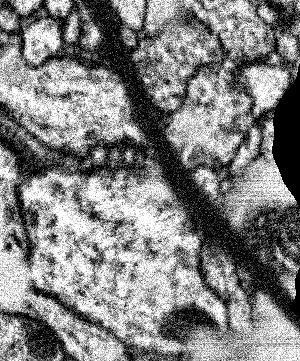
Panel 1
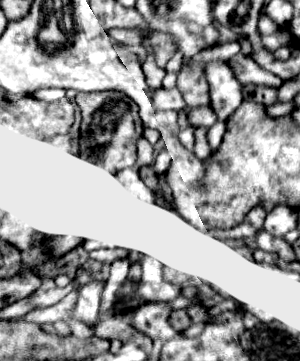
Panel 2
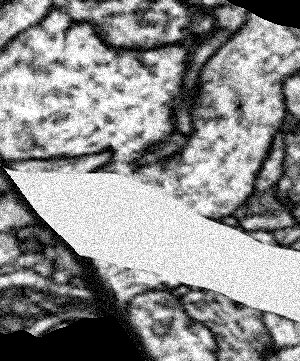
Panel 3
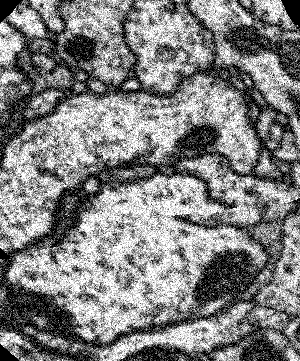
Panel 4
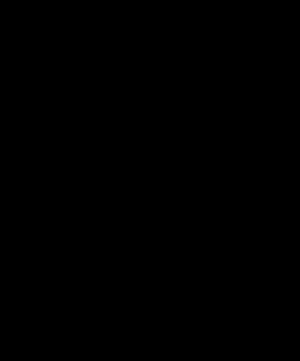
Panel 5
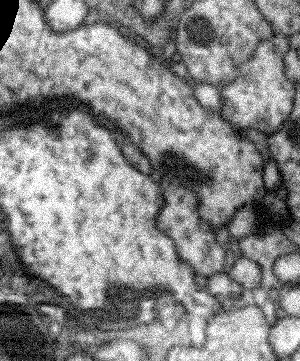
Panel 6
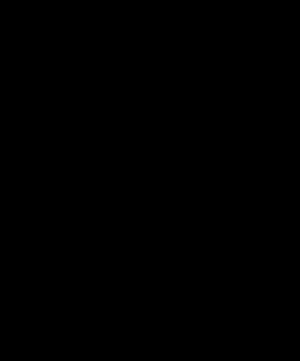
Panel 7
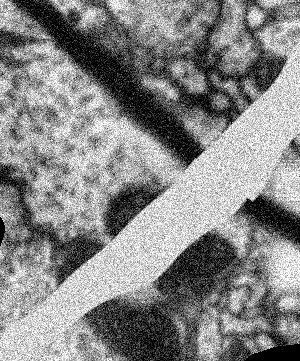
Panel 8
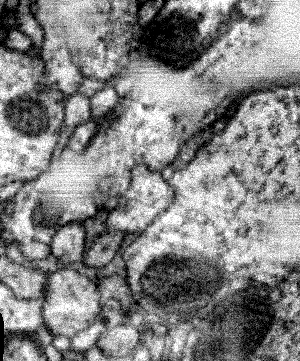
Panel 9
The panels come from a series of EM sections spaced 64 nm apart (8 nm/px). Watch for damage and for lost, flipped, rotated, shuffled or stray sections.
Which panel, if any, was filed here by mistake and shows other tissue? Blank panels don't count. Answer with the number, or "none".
2

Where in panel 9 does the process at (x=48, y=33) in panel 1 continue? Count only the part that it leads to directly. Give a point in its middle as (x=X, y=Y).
(x=255, y=8)

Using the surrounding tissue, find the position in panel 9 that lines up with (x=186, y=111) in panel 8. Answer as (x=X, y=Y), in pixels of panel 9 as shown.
(x=108, y=128)

